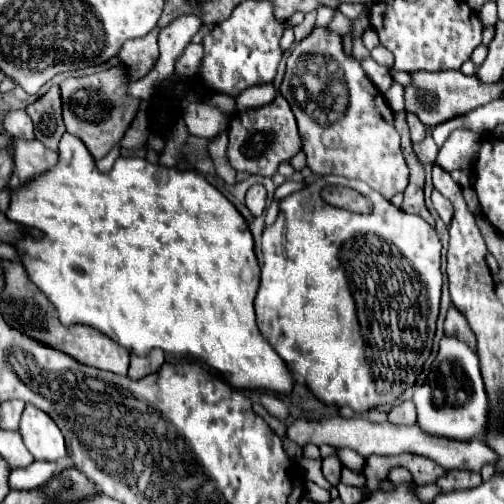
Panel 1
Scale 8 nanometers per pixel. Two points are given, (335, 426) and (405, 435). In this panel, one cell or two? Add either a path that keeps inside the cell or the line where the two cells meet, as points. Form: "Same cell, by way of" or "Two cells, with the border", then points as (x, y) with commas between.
Same cell, by way of (370, 431)

